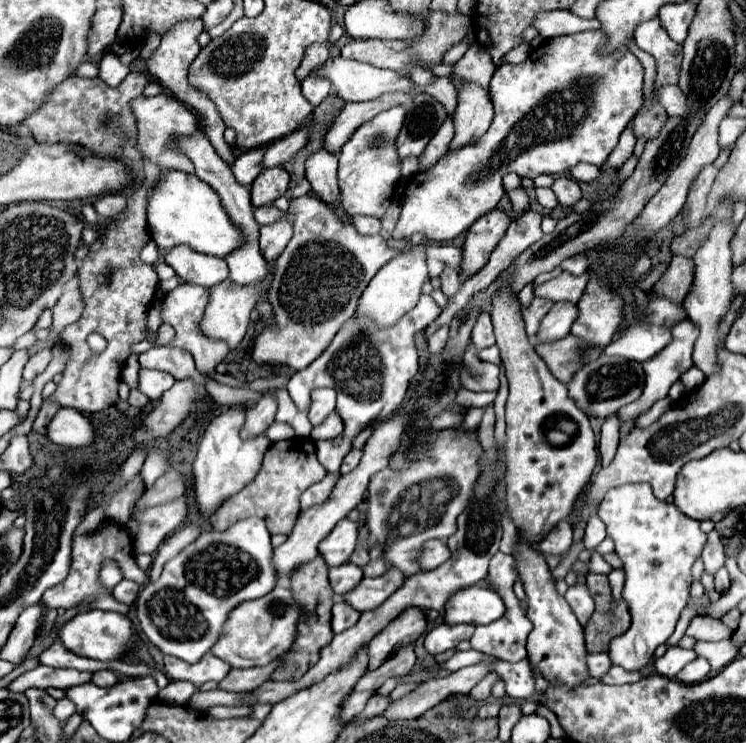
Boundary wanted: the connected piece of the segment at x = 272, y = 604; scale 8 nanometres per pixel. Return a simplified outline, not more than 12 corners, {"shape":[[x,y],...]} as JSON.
{"shape":[[277,585],[229,613],[211,653],[243,667],[291,647],[299,605]]}

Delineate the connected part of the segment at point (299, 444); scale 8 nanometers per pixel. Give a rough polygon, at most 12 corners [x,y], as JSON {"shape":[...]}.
{"shape":[[311,437],[277,441],[255,479],[217,509],[215,531],[265,519],[289,535],[301,493],[327,471]]}

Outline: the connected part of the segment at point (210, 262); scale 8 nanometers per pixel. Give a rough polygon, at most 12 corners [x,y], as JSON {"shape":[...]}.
{"shape":[[171,249],[165,261],[181,281],[211,289],[229,277],[225,259]]}

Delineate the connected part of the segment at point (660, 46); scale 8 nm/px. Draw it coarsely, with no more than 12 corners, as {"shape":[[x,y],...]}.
{"shape":[[659,17],[635,29],[639,49],[657,59],[655,89],[677,83],[681,45]]}

